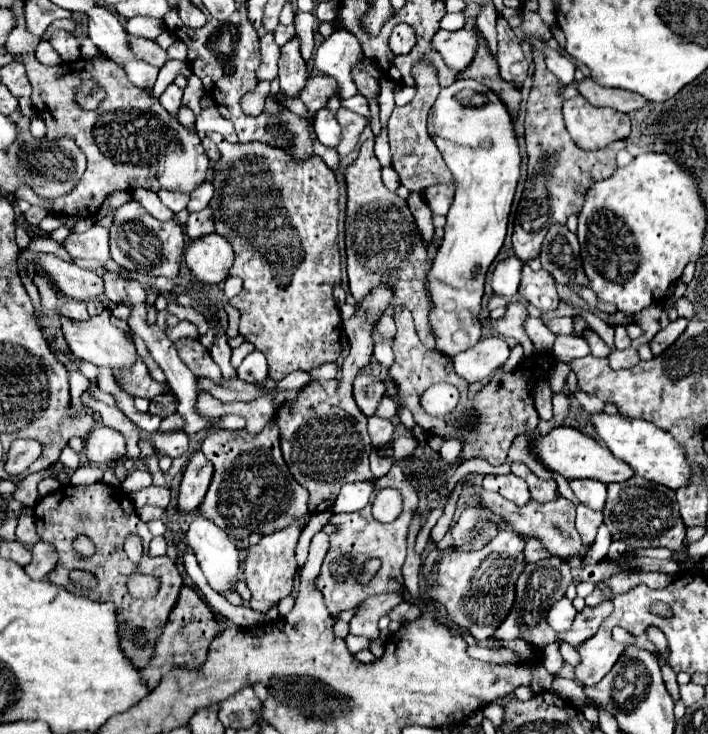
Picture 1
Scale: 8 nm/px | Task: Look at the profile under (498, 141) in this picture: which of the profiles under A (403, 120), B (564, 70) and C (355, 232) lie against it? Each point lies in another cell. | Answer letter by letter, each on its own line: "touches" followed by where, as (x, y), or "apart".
A: touches (433, 140)
B: apart
C: touches (430, 305)

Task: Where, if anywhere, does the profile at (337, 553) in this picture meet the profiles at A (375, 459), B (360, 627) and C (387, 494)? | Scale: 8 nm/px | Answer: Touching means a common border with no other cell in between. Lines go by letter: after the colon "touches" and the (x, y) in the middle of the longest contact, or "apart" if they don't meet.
A: touches (386, 473)
B: touches (380, 594)
C: touches (375, 496)

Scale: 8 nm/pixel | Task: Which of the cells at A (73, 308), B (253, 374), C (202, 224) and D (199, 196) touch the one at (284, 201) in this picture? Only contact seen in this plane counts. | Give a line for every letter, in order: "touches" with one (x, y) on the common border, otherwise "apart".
A: apart
B: touches (265, 358)
C: touches (213, 216)
D: touches (213, 193)

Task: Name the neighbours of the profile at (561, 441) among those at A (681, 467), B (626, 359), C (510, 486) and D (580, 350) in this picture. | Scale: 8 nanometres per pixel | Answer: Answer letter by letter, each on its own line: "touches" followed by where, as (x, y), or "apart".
A: touches (615, 455)
B: apart
C: apart
D: apart

